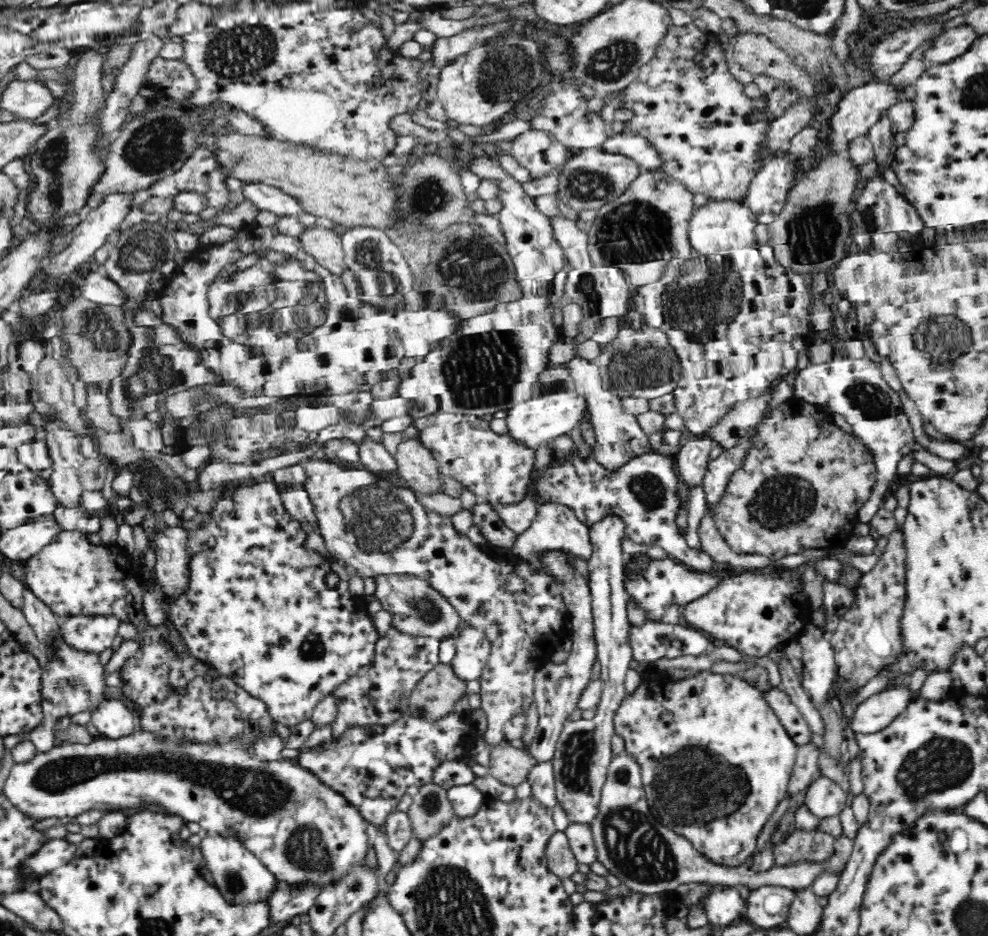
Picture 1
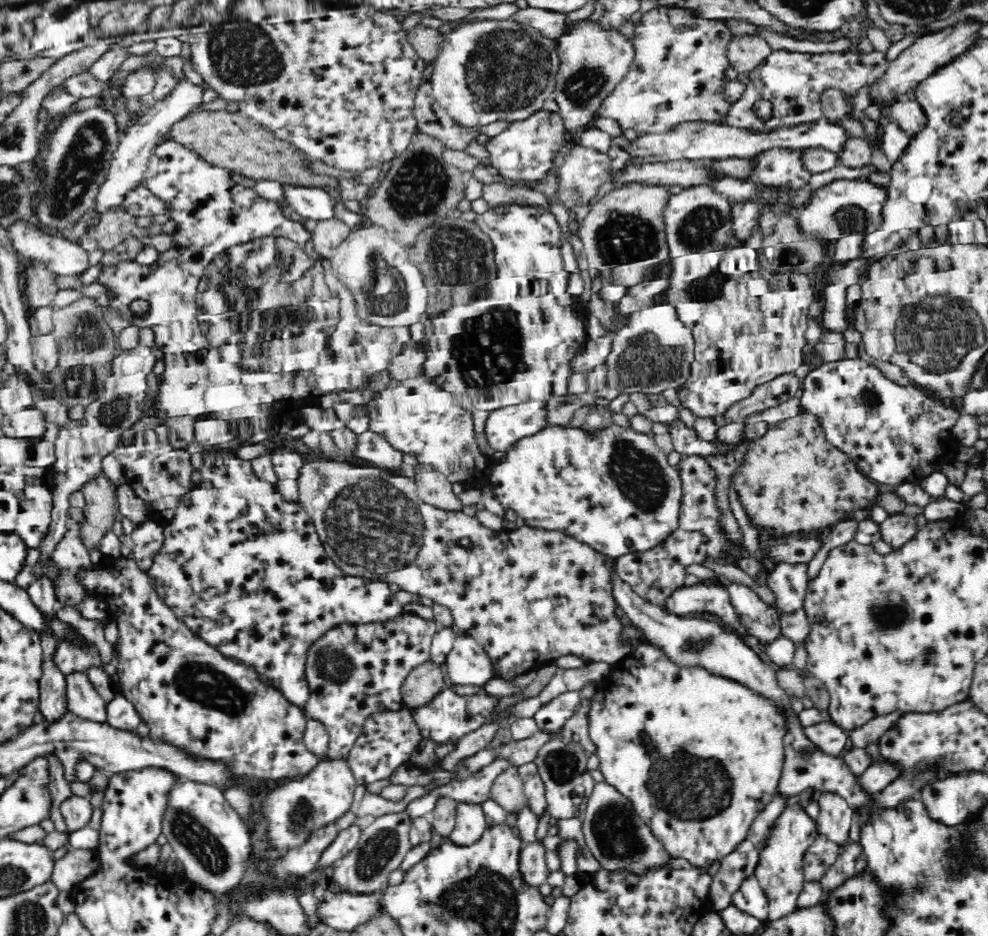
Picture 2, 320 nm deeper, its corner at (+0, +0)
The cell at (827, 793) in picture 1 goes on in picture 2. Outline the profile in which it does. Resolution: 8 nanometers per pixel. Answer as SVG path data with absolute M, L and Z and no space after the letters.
M822 791L817 800L820 813L815 821L819 834L826 836L838 846L848 840L852 822L853 809L844 797L833 792Z

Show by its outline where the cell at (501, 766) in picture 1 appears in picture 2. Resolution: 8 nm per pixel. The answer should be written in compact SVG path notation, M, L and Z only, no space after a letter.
M511 766L496 776L491 786L491 799L507 813L517 813L526 806L523 780L516 767Z

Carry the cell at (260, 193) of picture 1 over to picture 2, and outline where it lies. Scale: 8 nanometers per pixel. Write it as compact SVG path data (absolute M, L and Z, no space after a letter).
M283 185L283 205L293 217L322 221L333 217L335 203L330 194L321 188Z

